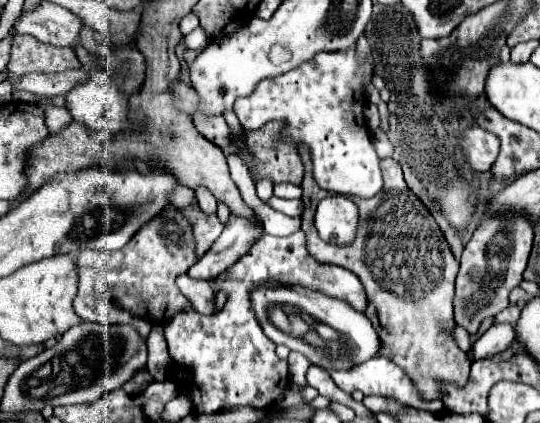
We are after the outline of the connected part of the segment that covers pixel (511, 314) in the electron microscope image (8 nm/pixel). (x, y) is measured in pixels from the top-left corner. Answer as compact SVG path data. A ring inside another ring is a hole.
M509 305L505 311L501 311L501 313L495 317L495 323L509 323L509 325L515 329L519 317L521 317L519 307L517 307L517 305Z

